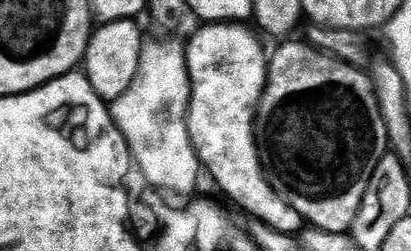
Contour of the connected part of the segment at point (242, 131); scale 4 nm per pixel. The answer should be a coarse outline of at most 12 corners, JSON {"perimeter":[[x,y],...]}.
{"perimeter":[[238,22],[184,48],[199,165],[247,217],[304,221],[266,181],[267,53]]}

